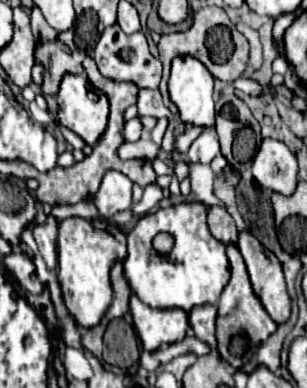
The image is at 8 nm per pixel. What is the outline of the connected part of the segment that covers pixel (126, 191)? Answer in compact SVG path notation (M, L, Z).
M108 170L102 176L94 204L102 218L112 218L112 214L126 210L132 204L132 180L118 170Z

